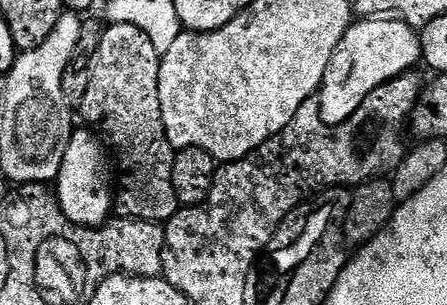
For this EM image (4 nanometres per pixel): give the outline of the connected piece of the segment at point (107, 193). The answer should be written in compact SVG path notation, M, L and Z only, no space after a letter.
M74 129L71 142L68 143L63 166L55 181L55 194L61 211L70 222L80 226L100 227L110 217L115 202L113 170L108 151L100 137L90 129L82 129Z

